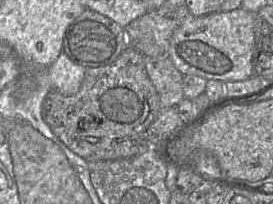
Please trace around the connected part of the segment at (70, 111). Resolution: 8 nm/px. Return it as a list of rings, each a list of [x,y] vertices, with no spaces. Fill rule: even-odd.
[[[126,47],[112,63],[86,68],[79,90],[73,95],[50,91],[42,103],[42,118],[53,134],[72,152],[87,162],[115,160],[138,155],[151,148],[147,129],[161,109],[158,93],[145,69],[145,56]]]

